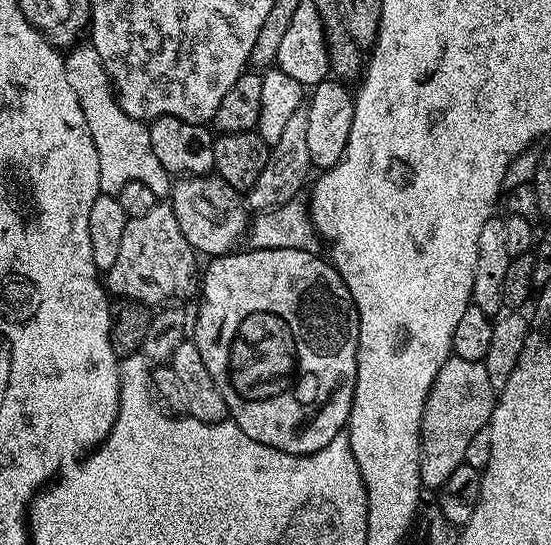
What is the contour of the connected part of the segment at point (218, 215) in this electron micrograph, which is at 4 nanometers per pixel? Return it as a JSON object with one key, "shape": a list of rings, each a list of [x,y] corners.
{"shape":[[[185,175],[174,180],[171,185],[171,204],[187,243],[191,243],[201,255],[224,255],[230,252],[236,246],[233,244],[246,236],[251,220],[242,194],[216,175]]]}

